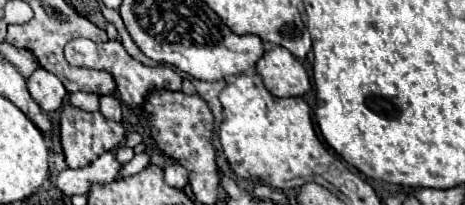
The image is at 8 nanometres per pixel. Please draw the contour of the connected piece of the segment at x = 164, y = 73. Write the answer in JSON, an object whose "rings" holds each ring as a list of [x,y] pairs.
{"rings":[[[76,38],[72,42],[68,42],[68,46],[64,48],[64,54],[66,54],[66,60],[72,64],[72,66],[84,66],[84,68],[94,68],[94,70],[104,70],[108,74],[114,76],[114,82],[116,82],[116,90],[122,98],[122,102],[126,106],[130,106],[132,110],[142,110],[144,106],[144,98],[150,90],[156,90],[156,88],[166,88],[166,90],[180,90],[182,88],[182,78],[176,74],[174,68],[166,66],[166,64],[158,64],[158,66],[144,66],[142,62],[134,60],[122,46],[120,40],[108,40],[104,44],[98,44],[98,42],[92,42],[88,38]]]}

